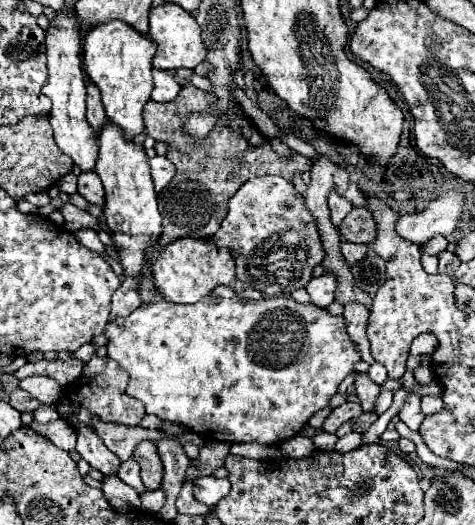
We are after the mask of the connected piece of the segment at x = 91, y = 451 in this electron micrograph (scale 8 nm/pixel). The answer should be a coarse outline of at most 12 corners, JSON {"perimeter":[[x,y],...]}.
{"perimeter":[[79,431],[75,451],[103,475],[119,459],[95,431]]}

